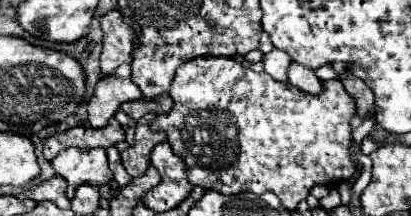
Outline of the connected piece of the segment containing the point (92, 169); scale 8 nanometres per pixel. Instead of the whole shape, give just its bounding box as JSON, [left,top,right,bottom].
[52,149,112,199]

